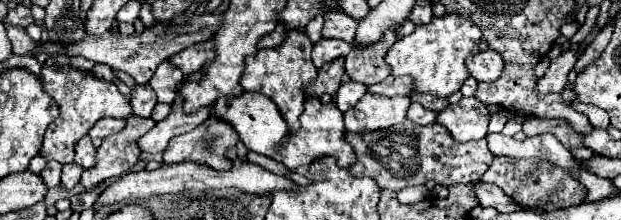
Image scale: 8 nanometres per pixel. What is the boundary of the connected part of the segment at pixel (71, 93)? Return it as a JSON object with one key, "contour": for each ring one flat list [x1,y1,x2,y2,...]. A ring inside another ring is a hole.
{"contour":[[42,67,42,79,46,93,54,97,54,101,60,107,60,117,44,133,44,143,40,147,40,155,44,159,54,159,58,163,72,163,76,139,82,139,98,119,134,115,130,99,124,97,114,83,98,79,90,71,80,71,76,67,64,67,62,71,54,71,50,67]]}

